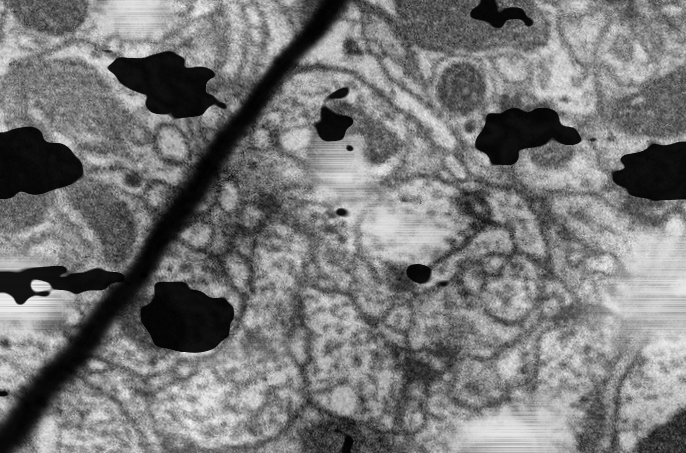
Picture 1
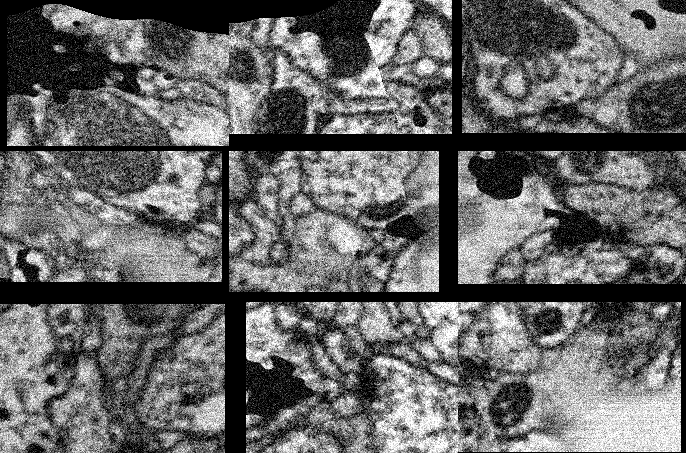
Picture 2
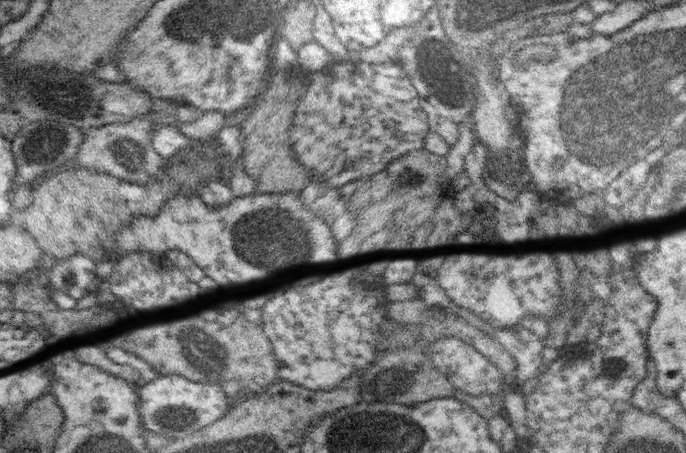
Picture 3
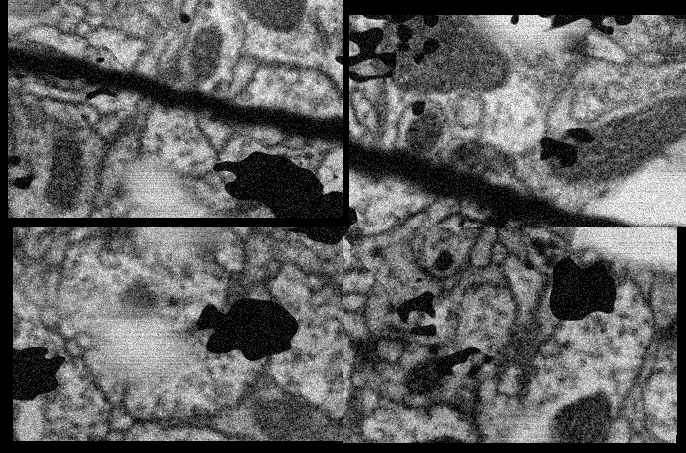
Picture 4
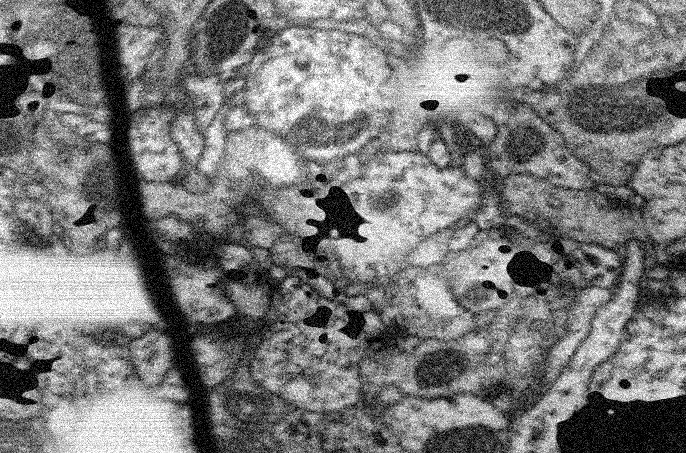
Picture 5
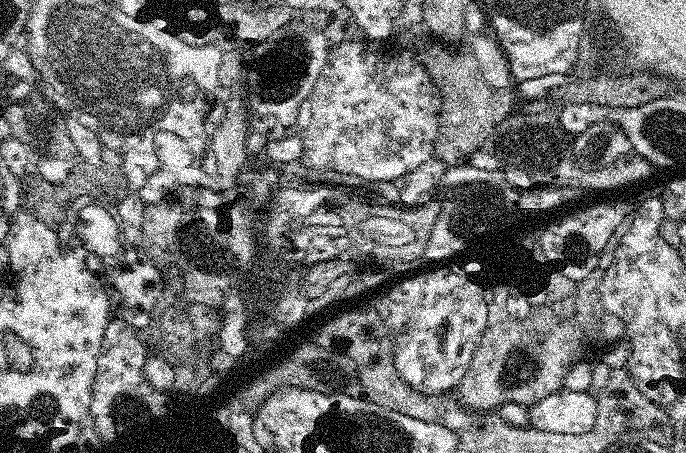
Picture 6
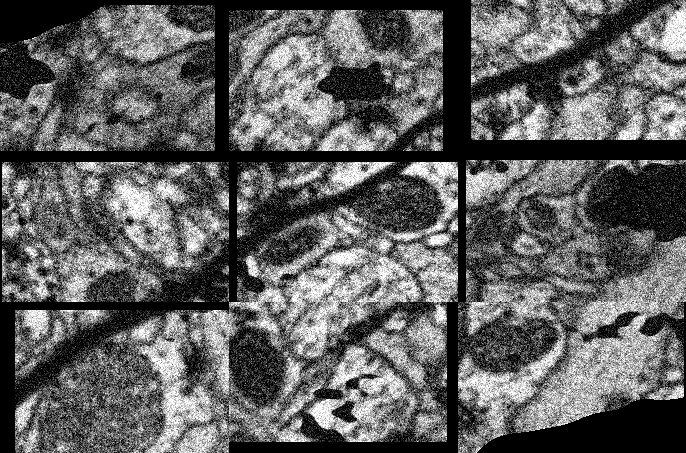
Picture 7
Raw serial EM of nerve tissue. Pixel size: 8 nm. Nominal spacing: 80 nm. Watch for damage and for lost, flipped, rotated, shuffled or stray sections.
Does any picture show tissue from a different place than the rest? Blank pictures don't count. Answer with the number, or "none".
none

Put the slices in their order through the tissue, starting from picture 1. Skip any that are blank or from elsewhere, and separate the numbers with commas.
1, 4, 5, 2, 3, 7, 6

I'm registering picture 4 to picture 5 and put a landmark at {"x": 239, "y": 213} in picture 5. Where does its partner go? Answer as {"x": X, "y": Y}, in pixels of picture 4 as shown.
{"x": 246, "y": 205}

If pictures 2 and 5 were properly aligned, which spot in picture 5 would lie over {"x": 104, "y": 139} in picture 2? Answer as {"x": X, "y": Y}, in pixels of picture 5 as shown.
{"x": 84, "y": 50}

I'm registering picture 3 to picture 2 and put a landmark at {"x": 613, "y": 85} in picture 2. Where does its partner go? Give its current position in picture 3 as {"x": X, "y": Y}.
{"x": 116, "y": 78}

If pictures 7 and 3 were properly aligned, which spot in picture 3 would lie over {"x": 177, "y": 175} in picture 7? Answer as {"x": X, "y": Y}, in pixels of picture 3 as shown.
{"x": 450, "y": 297}

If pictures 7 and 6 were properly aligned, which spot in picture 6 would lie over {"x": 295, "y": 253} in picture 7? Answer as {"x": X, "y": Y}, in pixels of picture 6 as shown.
{"x": 335, "y": 184}

